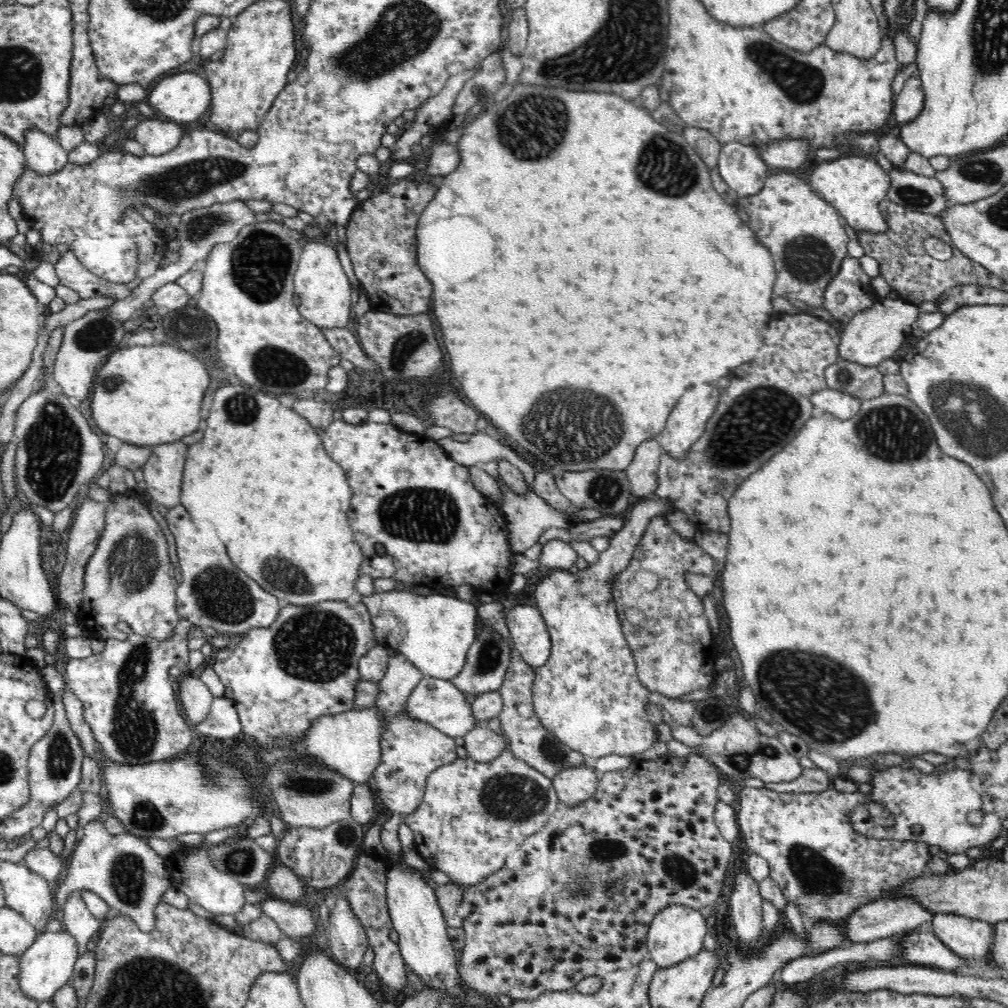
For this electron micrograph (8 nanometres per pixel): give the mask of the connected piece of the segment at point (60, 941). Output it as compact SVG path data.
M62 928L57 932L41 931L37 940L20 956L20 989L28 997L38 1001L50 1001L51 997L71 982L74 964L79 959L78 942L74 935Z

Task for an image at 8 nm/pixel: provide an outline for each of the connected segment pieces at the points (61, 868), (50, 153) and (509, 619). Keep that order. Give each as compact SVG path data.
M38 844L24 856L24 862L29 870L42 876L48 883L54 882L61 876L66 876L66 868L61 858L54 855L45 845Z
M38 130L26 132L24 138L25 167L45 175L58 172L69 163L69 152L60 145L58 138Z
M521 604L506 612L504 618L510 631L512 647L519 652L524 662L533 668L544 666L550 658L550 652L552 652L550 649L552 648L552 641L550 641L550 633L548 633L548 627L546 627L546 621L544 621L542 614L534 606Z

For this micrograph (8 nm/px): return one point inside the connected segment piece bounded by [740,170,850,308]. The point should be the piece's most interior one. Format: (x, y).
(806, 237)

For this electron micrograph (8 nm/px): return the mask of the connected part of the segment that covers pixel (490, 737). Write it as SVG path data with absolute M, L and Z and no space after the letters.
M486 724L472 728L460 741L476 762L490 762L508 747L503 735L494 733Z

